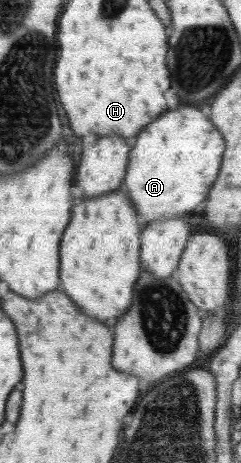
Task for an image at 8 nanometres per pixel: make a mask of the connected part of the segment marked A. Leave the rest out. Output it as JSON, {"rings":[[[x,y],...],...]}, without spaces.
{"rings":[[[180,103],[147,124],[132,141],[130,150],[120,188],[133,202],[144,229],[157,220],[184,218],[207,198],[221,168],[225,142],[200,108]]]}

